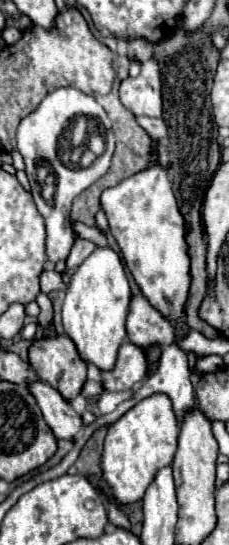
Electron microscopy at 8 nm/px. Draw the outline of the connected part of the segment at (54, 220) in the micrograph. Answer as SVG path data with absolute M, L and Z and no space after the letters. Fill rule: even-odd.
M57 88L47 94L43 102L21 120L17 128L17 150L23 156L25 172L31 184L31 194L37 204L37 210L45 218L47 228L47 258L51 262L67 260L73 246L73 230L71 230L71 202L77 194L87 190L93 182L97 182L111 166L111 156L115 150L115 136L111 132L111 122L103 110L103 106L89 94L77 88ZM77 118L87 118L89 130L101 130L105 140L105 150L95 156L87 150L87 138L83 138L81 146L73 144L73 130L77 126Z

